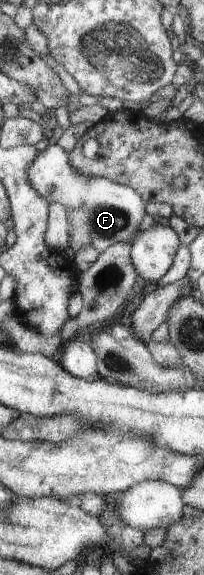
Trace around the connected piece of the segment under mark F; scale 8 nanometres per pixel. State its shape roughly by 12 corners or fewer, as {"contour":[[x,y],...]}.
{"contour":[[57,143],[38,151],[33,187],[69,219],[69,247],[134,241],[146,201],[83,175]]}

